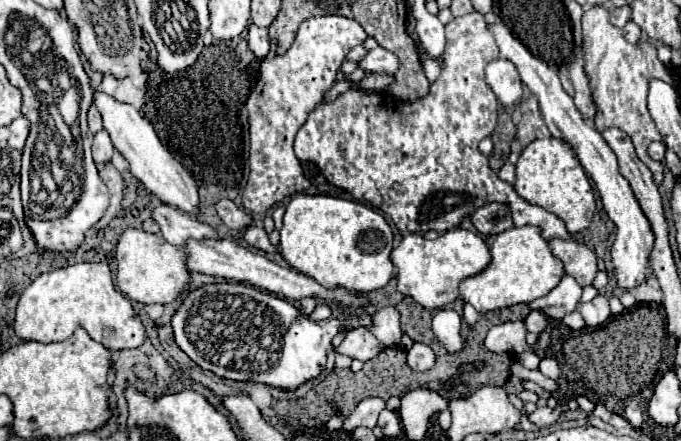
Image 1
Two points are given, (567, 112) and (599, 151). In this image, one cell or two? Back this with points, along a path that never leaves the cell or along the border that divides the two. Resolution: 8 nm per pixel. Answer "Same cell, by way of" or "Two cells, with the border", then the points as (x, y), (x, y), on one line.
Same cell, by way of (575, 118), (598, 145)

